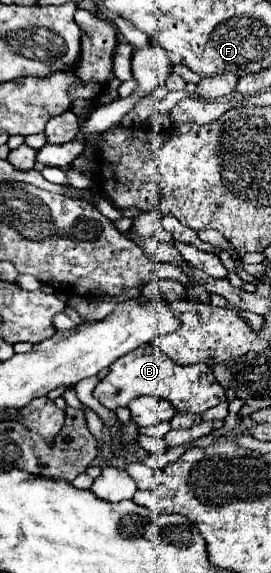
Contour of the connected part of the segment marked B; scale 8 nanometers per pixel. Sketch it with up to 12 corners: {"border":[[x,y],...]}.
{"border":[[158,347],[110,365],[92,395],[112,411],[142,395],[180,413],[226,401],[206,363],[184,367]]}

